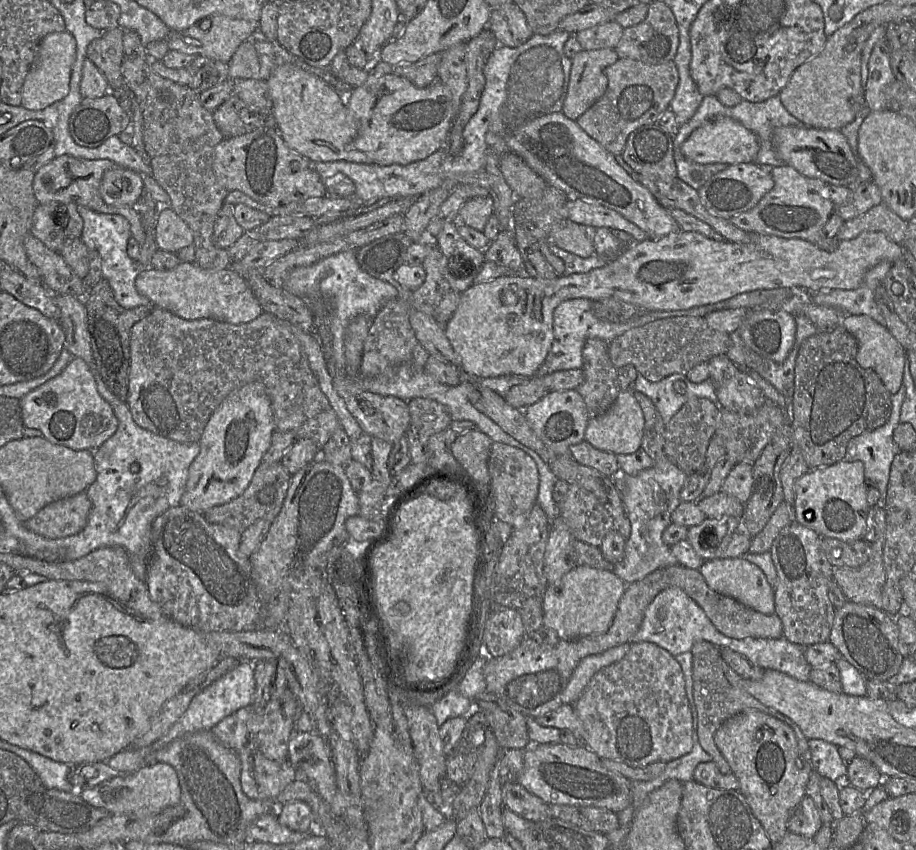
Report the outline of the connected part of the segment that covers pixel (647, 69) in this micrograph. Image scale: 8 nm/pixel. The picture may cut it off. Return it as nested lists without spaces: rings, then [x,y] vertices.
[[[621,58],[606,69],[606,76],[606,91],[576,122],[603,148],[619,156],[631,132],[642,125],[657,122],[661,114],[669,109],[678,85],[678,69],[672,60],[652,65]]]

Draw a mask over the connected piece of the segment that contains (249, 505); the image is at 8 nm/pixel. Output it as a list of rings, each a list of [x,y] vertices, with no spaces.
[[[262,461],[242,495],[228,503],[212,507],[202,515],[209,523],[232,527],[241,533],[257,520],[273,522],[282,509],[291,477],[292,475],[281,462],[265,463]]]

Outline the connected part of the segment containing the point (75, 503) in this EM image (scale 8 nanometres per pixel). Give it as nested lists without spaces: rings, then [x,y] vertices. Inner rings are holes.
[[[83,491],[49,503],[23,523],[26,528],[44,537],[69,537],[86,526],[90,510],[91,501]]]

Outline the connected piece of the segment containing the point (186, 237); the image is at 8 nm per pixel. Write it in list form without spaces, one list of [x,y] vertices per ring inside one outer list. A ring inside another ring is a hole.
[[[171,207],[160,208],[154,238],[159,249],[171,253],[177,253],[194,242],[190,227]]]

